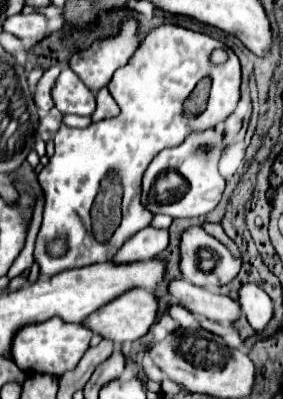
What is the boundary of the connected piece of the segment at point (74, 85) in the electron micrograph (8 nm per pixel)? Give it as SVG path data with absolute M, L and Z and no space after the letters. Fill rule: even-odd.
M66 67L66 71L60 73L56 85L54 85L54 103L56 109L64 115L84 115L90 117L96 109L96 99L90 89L76 77L76 73Z

